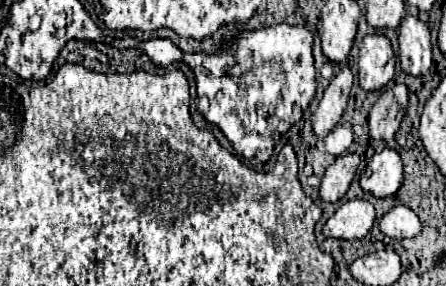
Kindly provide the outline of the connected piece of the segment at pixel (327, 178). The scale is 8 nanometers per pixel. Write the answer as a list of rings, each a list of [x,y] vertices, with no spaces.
[[[346,153],[336,157],[336,161],[326,169],[324,179],[320,183],[320,199],[326,203],[338,203],[346,195],[352,183],[358,163],[360,157],[356,153]]]

